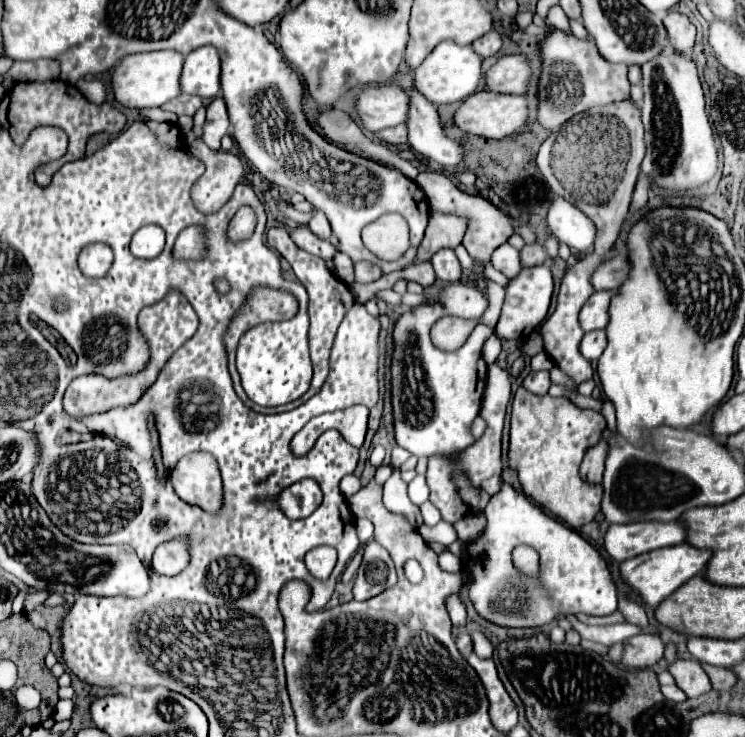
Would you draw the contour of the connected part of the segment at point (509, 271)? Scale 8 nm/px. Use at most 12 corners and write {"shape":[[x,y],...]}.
{"shape":[[508,242],[492,254],[492,264],[508,278],[522,270],[520,252]]}

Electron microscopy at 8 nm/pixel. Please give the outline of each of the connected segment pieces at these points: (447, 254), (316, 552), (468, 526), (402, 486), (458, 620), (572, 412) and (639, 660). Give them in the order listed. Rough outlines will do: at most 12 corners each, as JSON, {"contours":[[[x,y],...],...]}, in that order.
{"contours":[[[438,250],[432,266],[442,282],[462,276],[454,250]],[[332,548],[306,554],[308,572],[326,580],[336,564]],[[472,514],[472,522],[458,522],[458,539],[468,543],[480,536],[486,520]],[[398,470],[384,484],[384,506],[410,524],[422,522]],[[458,594],[446,600],[452,624],[466,626],[466,606]],[[512,398],[510,468],[570,528],[600,512],[582,480],[606,420],[568,398]],[[660,636],[624,642],[624,666],[648,668],[664,656]]]}

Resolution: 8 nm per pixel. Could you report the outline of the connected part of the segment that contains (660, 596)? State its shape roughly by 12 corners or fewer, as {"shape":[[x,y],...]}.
{"shape":[[682,542],[622,562],[648,610],[704,572],[710,548]]}

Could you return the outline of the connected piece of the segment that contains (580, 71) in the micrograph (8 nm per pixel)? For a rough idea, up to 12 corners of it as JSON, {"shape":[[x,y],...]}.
{"shape":[[592,40],[542,44],[538,122],[630,98],[628,66]]}

